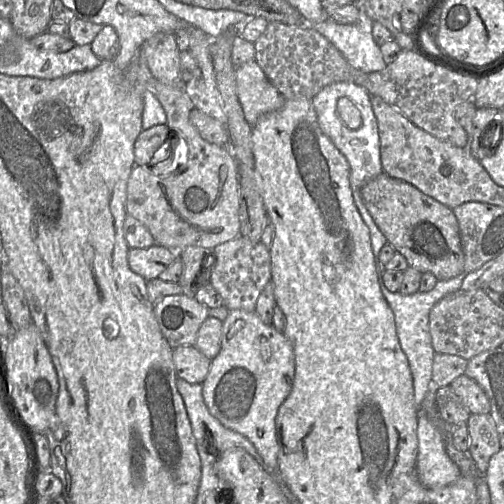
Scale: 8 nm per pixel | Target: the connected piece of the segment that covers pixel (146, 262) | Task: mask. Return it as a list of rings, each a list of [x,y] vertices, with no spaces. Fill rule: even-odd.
[[[160,244],[149,248],[131,248],[128,253],[130,268],[146,281],[159,278],[177,258],[175,251]]]

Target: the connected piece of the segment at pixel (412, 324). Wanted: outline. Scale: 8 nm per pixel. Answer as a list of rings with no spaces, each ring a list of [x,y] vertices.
[[[464,272],[448,280],[439,280],[432,290],[428,292],[417,291],[411,295],[401,295],[399,292],[390,292],[381,283],[382,294],[394,314],[396,333],[401,349],[408,359],[413,377],[414,399],[415,404],[419,407],[419,415],[423,413],[421,412],[423,400],[428,391],[432,389],[432,364],[436,353],[432,347],[429,332],[430,311],[442,298],[460,290],[466,274],[467,273]]]

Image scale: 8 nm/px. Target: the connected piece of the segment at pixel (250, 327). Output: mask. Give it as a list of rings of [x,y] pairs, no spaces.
[[[229,310],[223,321],[219,354],[211,361],[207,378],[202,384],[203,398],[210,413],[226,428],[245,436],[255,447],[264,465],[277,470],[278,441],[275,418],[279,407],[289,395],[295,373],[293,346],[283,332],[265,324],[255,312]]]

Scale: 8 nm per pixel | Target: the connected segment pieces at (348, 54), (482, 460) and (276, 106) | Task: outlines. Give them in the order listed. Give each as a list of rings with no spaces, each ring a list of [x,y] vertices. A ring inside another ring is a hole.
[[[363,8],[360,11],[358,22],[354,24],[340,24],[331,18],[326,18],[318,23],[308,23],[298,27],[311,27],[315,29],[342,53],[351,66],[362,72],[371,73],[381,71],[387,66],[383,60],[380,47],[372,36],[372,22],[373,20],[366,14]]]
[[[490,413],[471,414],[466,425],[469,432],[467,454],[483,475],[492,456],[501,449],[495,422]]]
[[[256,60],[236,67],[237,91],[246,120],[254,126],[258,119],[279,110],[286,99],[268,80]]]

